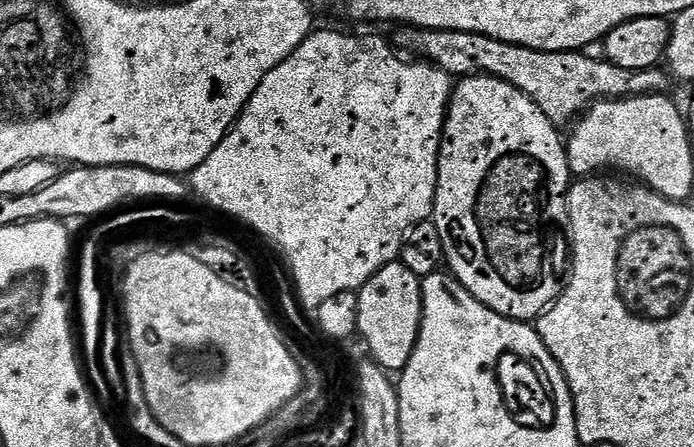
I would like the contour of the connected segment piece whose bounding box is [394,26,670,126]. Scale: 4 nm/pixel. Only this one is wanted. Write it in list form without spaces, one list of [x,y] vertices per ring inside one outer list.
[[[404,26],[399,29],[394,44],[397,49],[409,48],[409,53],[423,58],[425,61],[439,65],[445,72],[456,78],[463,78],[476,73],[494,78],[502,78],[510,82],[522,94],[526,94],[540,107],[542,114],[550,118],[553,124],[563,126],[564,123],[575,121],[585,110],[592,107],[597,100],[610,100],[626,96],[646,96],[649,94],[664,94],[669,90],[670,76],[663,67],[647,68],[646,70],[622,70],[622,66],[614,66],[609,60],[592,56],[584,56],[583,51],[578,52],[543,52],[530,50],[526,46],[514,46],[510,42],[502,42],[498,38],[490,38],[473,32],[462,30],[438,30],[437,28],[414,28]]]

